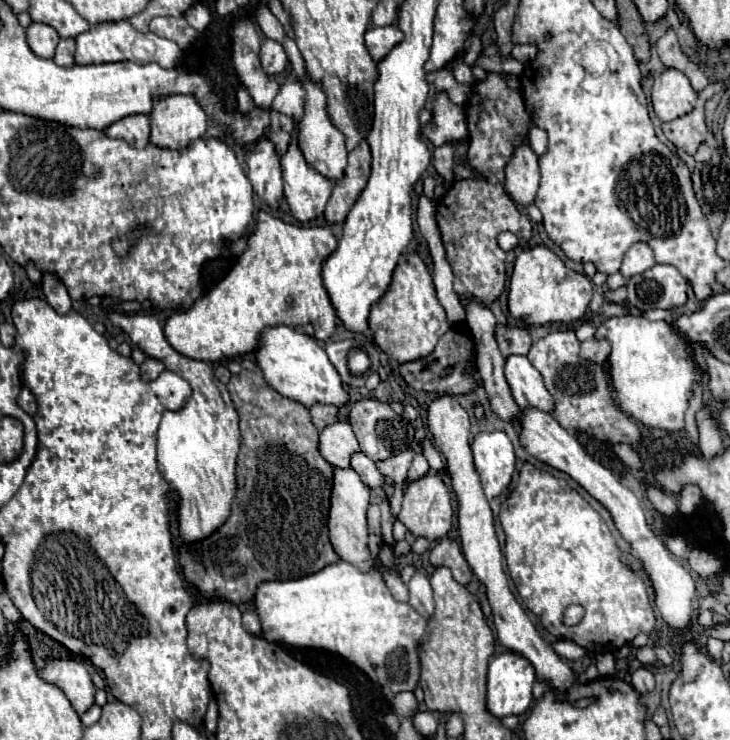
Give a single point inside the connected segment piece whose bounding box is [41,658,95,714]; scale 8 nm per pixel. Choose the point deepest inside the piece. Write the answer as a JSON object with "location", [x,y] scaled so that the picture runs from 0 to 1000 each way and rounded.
{"location":[97,914]}

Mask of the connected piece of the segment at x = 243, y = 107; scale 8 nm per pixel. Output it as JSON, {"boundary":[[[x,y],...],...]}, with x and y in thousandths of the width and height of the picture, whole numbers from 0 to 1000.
{"boundary":[[[327,119],[327,124],[325,124],[325,141],[327,141],[327,146],[325,146],[327,154],[341,154],[349,146],[344,130],[338,130],[338,122],[333,122],[333,119]]]}

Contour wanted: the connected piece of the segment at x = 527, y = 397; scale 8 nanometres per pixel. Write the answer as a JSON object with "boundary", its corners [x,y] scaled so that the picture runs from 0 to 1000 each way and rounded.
{"boundary":[[[697,481],[692,486],[692,511],[711,551],[730,549],[747,557],[758,554],[758,538],[722,481]]]}

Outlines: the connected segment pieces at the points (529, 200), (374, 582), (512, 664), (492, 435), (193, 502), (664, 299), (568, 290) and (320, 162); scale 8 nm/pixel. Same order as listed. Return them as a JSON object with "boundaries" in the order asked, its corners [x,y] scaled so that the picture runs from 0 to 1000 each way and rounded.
{"boundaries":[[[[725,197],[711,200],[711,205],[705,205],[700,214],[700,222],[695,222],[692,232],[692,254],[697,265],[714,278],[730,276],[738,254],[738,241],[741,235],[733,205]]],[[[464,757],[418,781],[358,786],[347,814],[363,865],[407,876],[445,876],[492,900],[522,932],[536,938],[568,932],[577,905],[571,870],[585,838],[560,816],[544,814],[516,770],[497,776]]],[[[689,881],[675,886],[670,892],[670,911],[667,911],[667,959],[681,970],[716,965],[730,949],[727,938],[730,922],[733,922],[733,903],[719,886],[711,886],[708,881]]],[[[659,584],[651,589],[645,608],[667,676],[686,670],[697,659],[705,638],[705,611],[700,595],[692,584]]],[[[155,420],[149,432],[171,446],[204,484],[221,486],[262,522],[262,535],[251,551],[226,554],[215,584],[215,630],[226,651],[245,670],[242,705],[245,724],[253,732],[278,730],[311,703],[316,692],[316,670],[322,670],[322,616],[327,614],[327,562],[316,551],[316,535],[303,519],[286,489],[264,486],[245,478],[226,457],[226,435],[207,424],[171,424]]],[[[900,357],[859,378],[859,411],[873,419],[930,416],[941,408],[944,381],[922,359]]],[[[749,332],[716,338],[705,351],[705,365],[697,381],[697,424],[719,438],[755,438],[793,432],[810,408],[810,381],[785,365]]],[[[426,108],[418,111],[418,157],[410,168],[410,178],[407,178],[407,195],[410,200],[415,200],[418,216],[423,222],[432,224],[432,230],[437,230],[442,238],[459,243],[459,238],[464,238],[464,232],[470,232],[470,227],[475,224],[475,203],[473,203],[473,184],[453,168],[451,157],[448,157],[448,138],[445,138],[445,127],[437,119],[437,114],[429,114]]]]}

